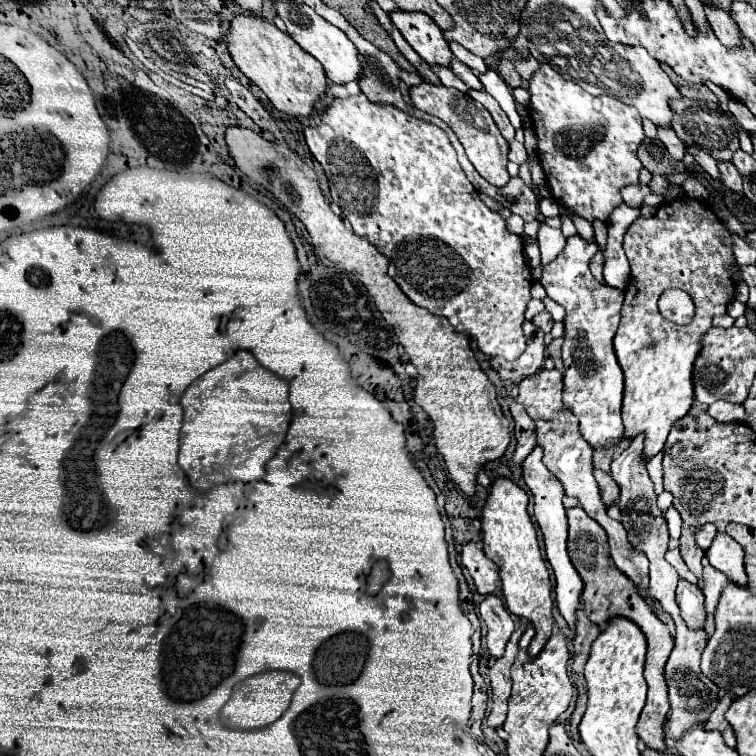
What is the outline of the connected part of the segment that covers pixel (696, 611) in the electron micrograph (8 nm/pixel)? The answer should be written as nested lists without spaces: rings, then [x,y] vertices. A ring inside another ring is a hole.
[[[681,579],[677,585],[677,603],[679,603],[681,617],[685,619],[687,627],[689,629],[703,629],[705,607],[703,607],[701,589],[697,585]]]

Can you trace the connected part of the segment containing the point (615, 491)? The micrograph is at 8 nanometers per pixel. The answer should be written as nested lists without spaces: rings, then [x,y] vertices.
[[[595,469],[593,473],[595,473],[595,479],[597,479],[597,483],[599,483],[601,501],[603,501],[605,505],[615,503],[615,501],[617,501],[617,495],[619,495],[619,487],[617,487],[617,483],[613,481],[613,477],[611,477],[609,473],[601,471],[601,469]]]

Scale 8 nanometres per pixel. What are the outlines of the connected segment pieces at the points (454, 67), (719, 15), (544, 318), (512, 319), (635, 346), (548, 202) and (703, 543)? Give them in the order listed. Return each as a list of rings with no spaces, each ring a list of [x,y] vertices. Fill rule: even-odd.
[[[453,59],[449,67],[451,67],[451,71],[453,71],[463,83],[467,83],[471,89],[481,89],[481,81],[477,79],[477,75],[475,75],[465,63],[461,63],[459,59]]]
[[[703,1],[703,7],[705,7],[707,21],[709,21],[711,29],[715,31],[717,39],[725,47],[737,47],[739,45],[739,27],[735,25],[735,21],[729,19],[729,15],[723,9],[713,7],[713,3],[709,3],[709,1]]]
[[[547,311],[537,313],[537,315],[533,317],[533,323],[535,323],[539,329],[543,329],[545,333],[549,333],[549,331],[551,331],[551,327],[553,327],[553,319],[551,319],[551,315],[549,315]]]
[[[359,93],[333,99],[321,123],[305,129],[305,141],[311,155],[325,169],[331,197],[343,209],[353,231],[389,257],[389,275],[415,305],[433,315],[447,317],[455,331],[469,333],[489,357],[513,361],[525,351],[521,323],[531,299],[533,277],[523,259],[523,239],[511,233],[505,219],[495,215],[479,199],[479,193],[457,161],[455,149],[439,127],[407,115],[397,107],[375,105]]]
[[[683,197],[681,201],[663,203],[653,217],[637,217],[633,225],[625,233],[623,241],[625,255],[631,265],[631,279],[625,289],[625,303],[621,309],[621,323],[615,333],[613,345],[617,361],[625,375],[625,391],[623,391],[623,425],[625,425],[625,439],[633,441],[639,433],[645,435],[645,461],[655,457],[673,423],[687,415],[693,403],[693,383],[691,371],[693,361],[701,351],[701,337],[703,333],[713,327],[711,319],[715,315],[723,315],[727,305],[735,297],[735,283],[729,275],[729,265],[735,265],[735,257],[731,251],[731,235],[725,231],[721,221],[715,213],[701,201]],[[667,289],[681,289],[685,291],[695,303],[695,315],[689,325],[677,325],[661,317],[657,309],[657,301]]]
[[[542,198],[539,202],[539,210],[546,218],[560,215],[559,205],[553,198]]]
[[[707,523],[707,525],[699,527],[699,529],[697,529],[697,545],[707,551],[707,549],[711,547],[715,535],[717,535],[717,527],[715,527],[713,523]]]

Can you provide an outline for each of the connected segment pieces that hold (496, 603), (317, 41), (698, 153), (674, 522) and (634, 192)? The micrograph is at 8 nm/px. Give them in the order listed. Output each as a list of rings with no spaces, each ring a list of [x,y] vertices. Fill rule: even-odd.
[[[489,595],[483,599],[481,603],[481,619],[485,621],[485,625],[489,627],[487,631],[487,649],[491,653],[491,657],[499,659],[505,651],[505,643],[509,641],[511,633],[513,633],[513,619],[511,615],[505,611],[503,601],[495,595]]]
[[[275,1],[273,7],[275,7],[277,17],[283,19],[285,27],[287,27],[287,33],[293,37],[293,41],[297,41],[297,45],[303,51],[313,55],[323,65],[325,75],[327,75],[329,81],[333,81],[333,83],[349,83],[349,81],[355,81],[355,79],[359,79],[363,75],[357,47],[347,39],[347,35],[341,29],[327,23],[323,17],[319,17],[311,7],[307,7],[303,3]]]
[[[687,147],[687,153],[691,153],[693,157],[695,157],[695,163],[709,175],[709,177],[713,177],[713,179],[719,179],[719,171],[717,171],[717,161],[709,155],[709,153],[705,153],[705,151],[701,151],[701,149],[695,149],[695,147]]]
[[[673,507],[667,511],[665,515],[667,523],[669,523],[670,540],[677,542],[681,536],[681,517],[677,515],[677,511],[673,511]]]
[[[643,183],[623,187],[623,193],[621,193],[623,201],[625,201],[625,203],[629,203],[629,205],[641,205],[643,197],[647,197],[647,195],[651,195],[651,191],[649,191],[649,187],[647,187],[647,185],[643,185]]]

